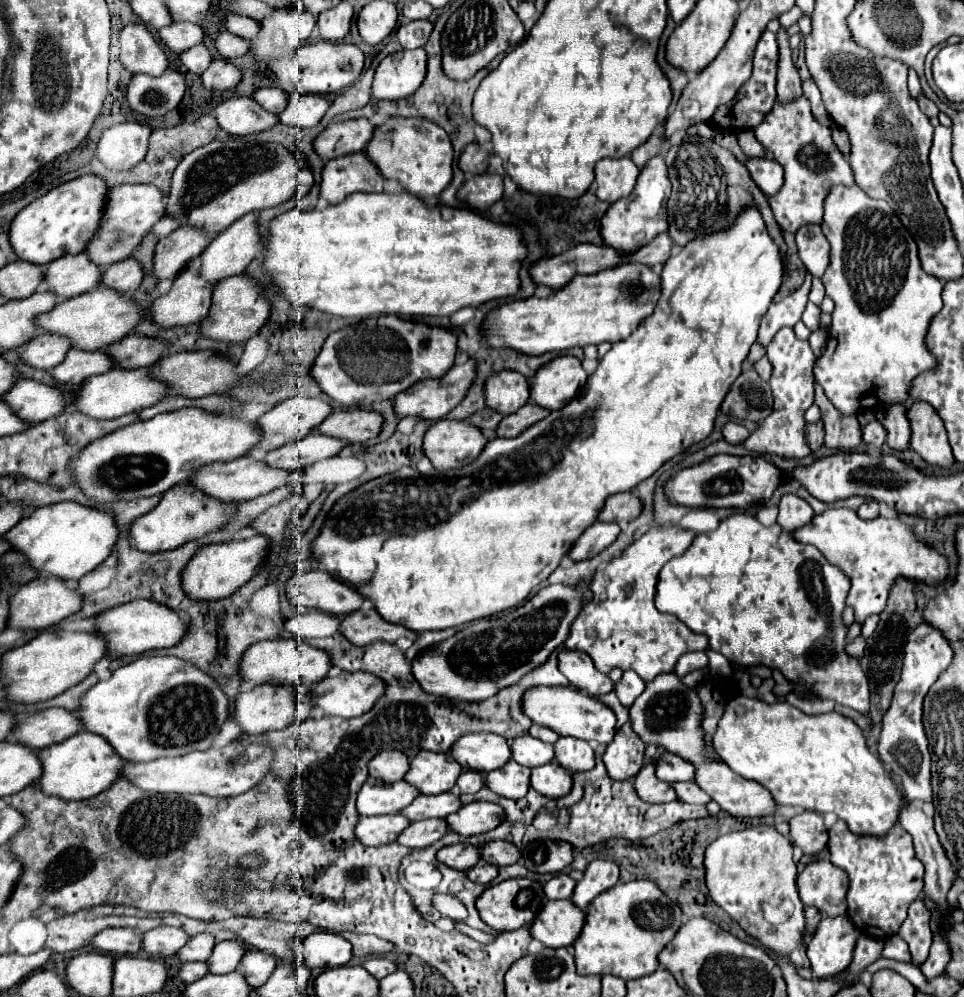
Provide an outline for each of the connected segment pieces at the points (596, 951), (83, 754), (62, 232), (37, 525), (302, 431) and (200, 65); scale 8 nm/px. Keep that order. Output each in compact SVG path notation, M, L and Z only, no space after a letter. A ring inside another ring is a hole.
M652 880L616 884L604 896L596 896L586 910L586 924L574 942L574 958L580 976L612 974L624 980L648 976L658 970L658 952L682 926L682 910Z
M78 732L72 738L52 744L40 752L40 760L44 766L40 788L50 796L60 796L64 800L84 800L92 798L104 790L108 790L120 776L124 760L112 752L112 746L94 732Z
M84 174L52 188L48 194L28 204L10 224L10 244L18 258L34 264L48 264L64 254L84 252L84 244L92 240L100 216L104 212L108 186L98 174Z
M78 502L40 506L20 520L10 532L6 532L6 538L14 550L24 552L36 570L40 568L42 572L64 580L80 580L86 572L102 564L110 556L118 536L120 528L112 512L82 506Z
M304 396L288 398L256 420L256 426L262 432L258 448L274 450L288 442L296 442L312 428L320 426L328 414L332 414L332 406L324 400Z
M198 44L198 46L182 52L180 60L192 74L202 74L204 68L208 68L208 64L212 62L212 56L204 44Z

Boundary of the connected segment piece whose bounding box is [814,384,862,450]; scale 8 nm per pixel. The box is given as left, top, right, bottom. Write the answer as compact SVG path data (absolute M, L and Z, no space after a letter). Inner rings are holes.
M814 384L816 396L814 404L820 408L824 432L826 432L826 446L830 450L852 450L862 442L862 430L856 416L844 416L836 412L832 402L824 396L820 384Z

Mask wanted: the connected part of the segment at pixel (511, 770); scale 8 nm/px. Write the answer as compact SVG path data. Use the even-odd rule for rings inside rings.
M510 760L504 768L486 774L486 786L504 798L520 800L530 790L530 768L520 768L520 764Z

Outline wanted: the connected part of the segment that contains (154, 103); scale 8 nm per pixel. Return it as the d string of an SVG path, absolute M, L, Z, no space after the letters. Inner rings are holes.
M166 70L162 76L134 74L128 84L128 104L144 116L162 116L174 110L186 92L186 80L176 70Z

